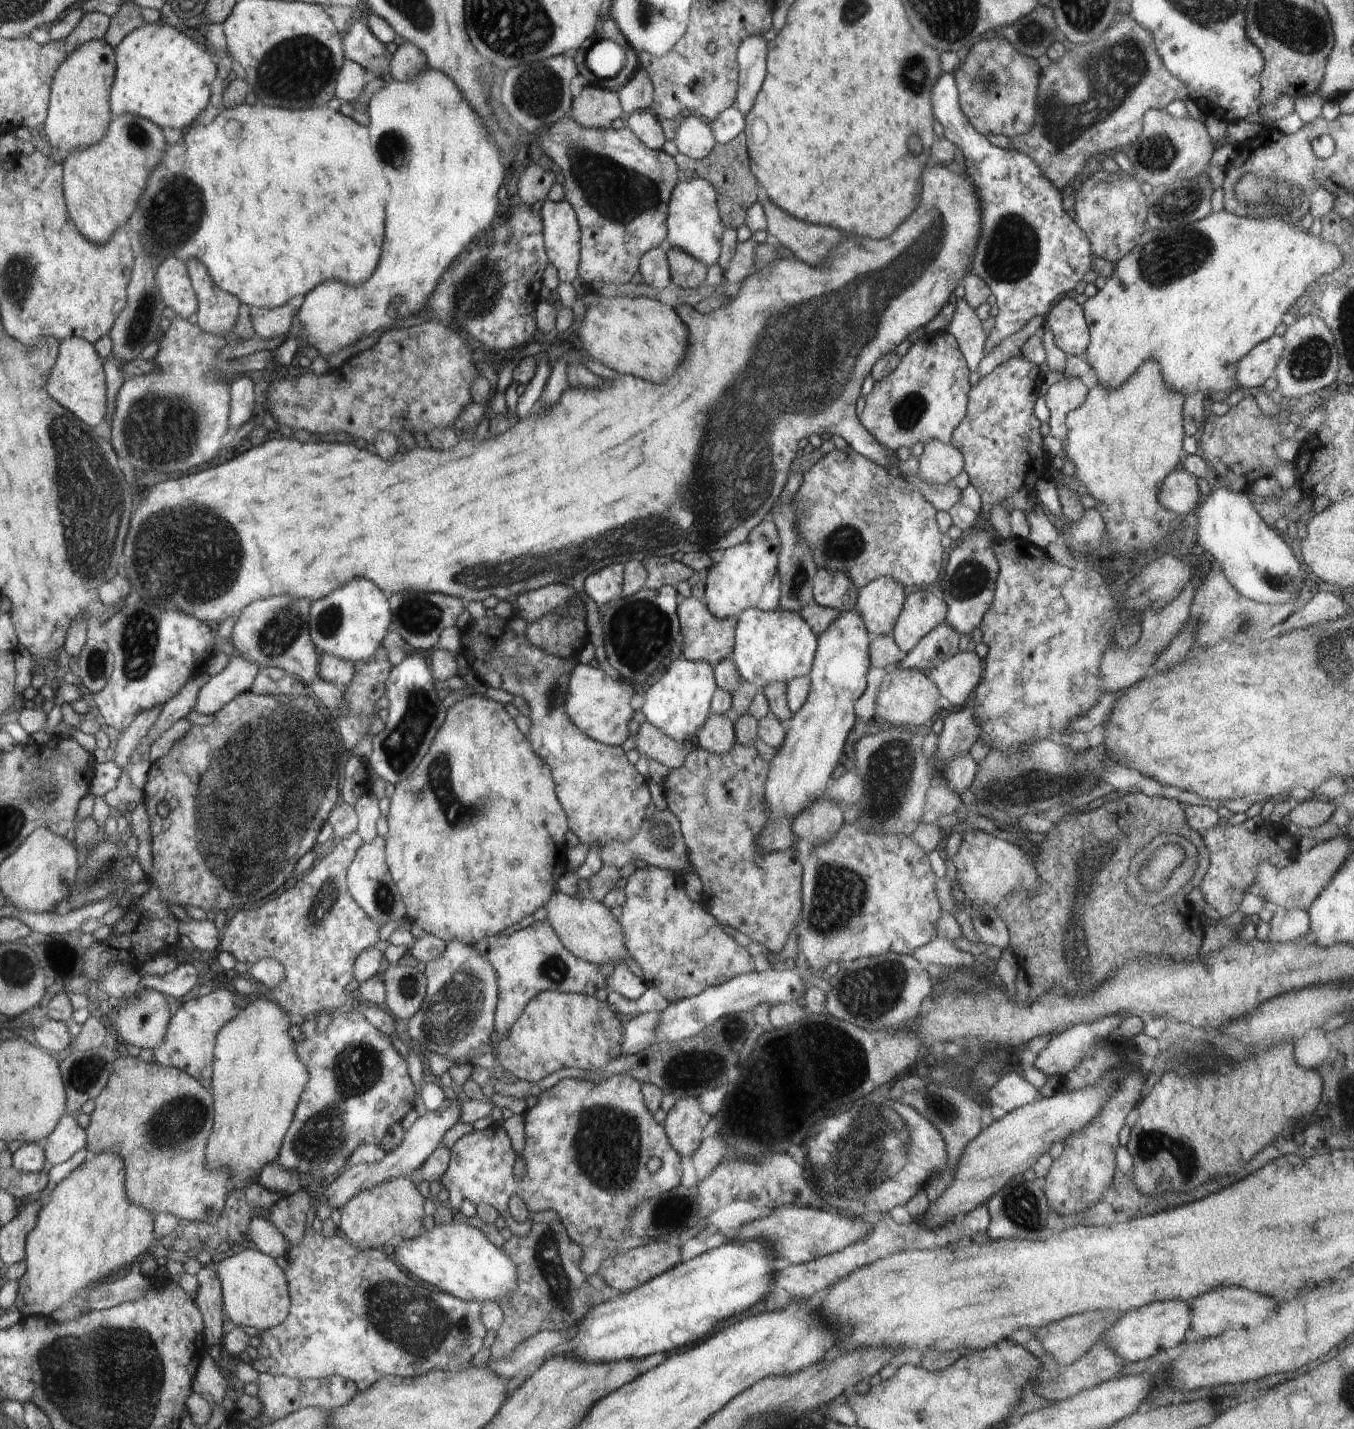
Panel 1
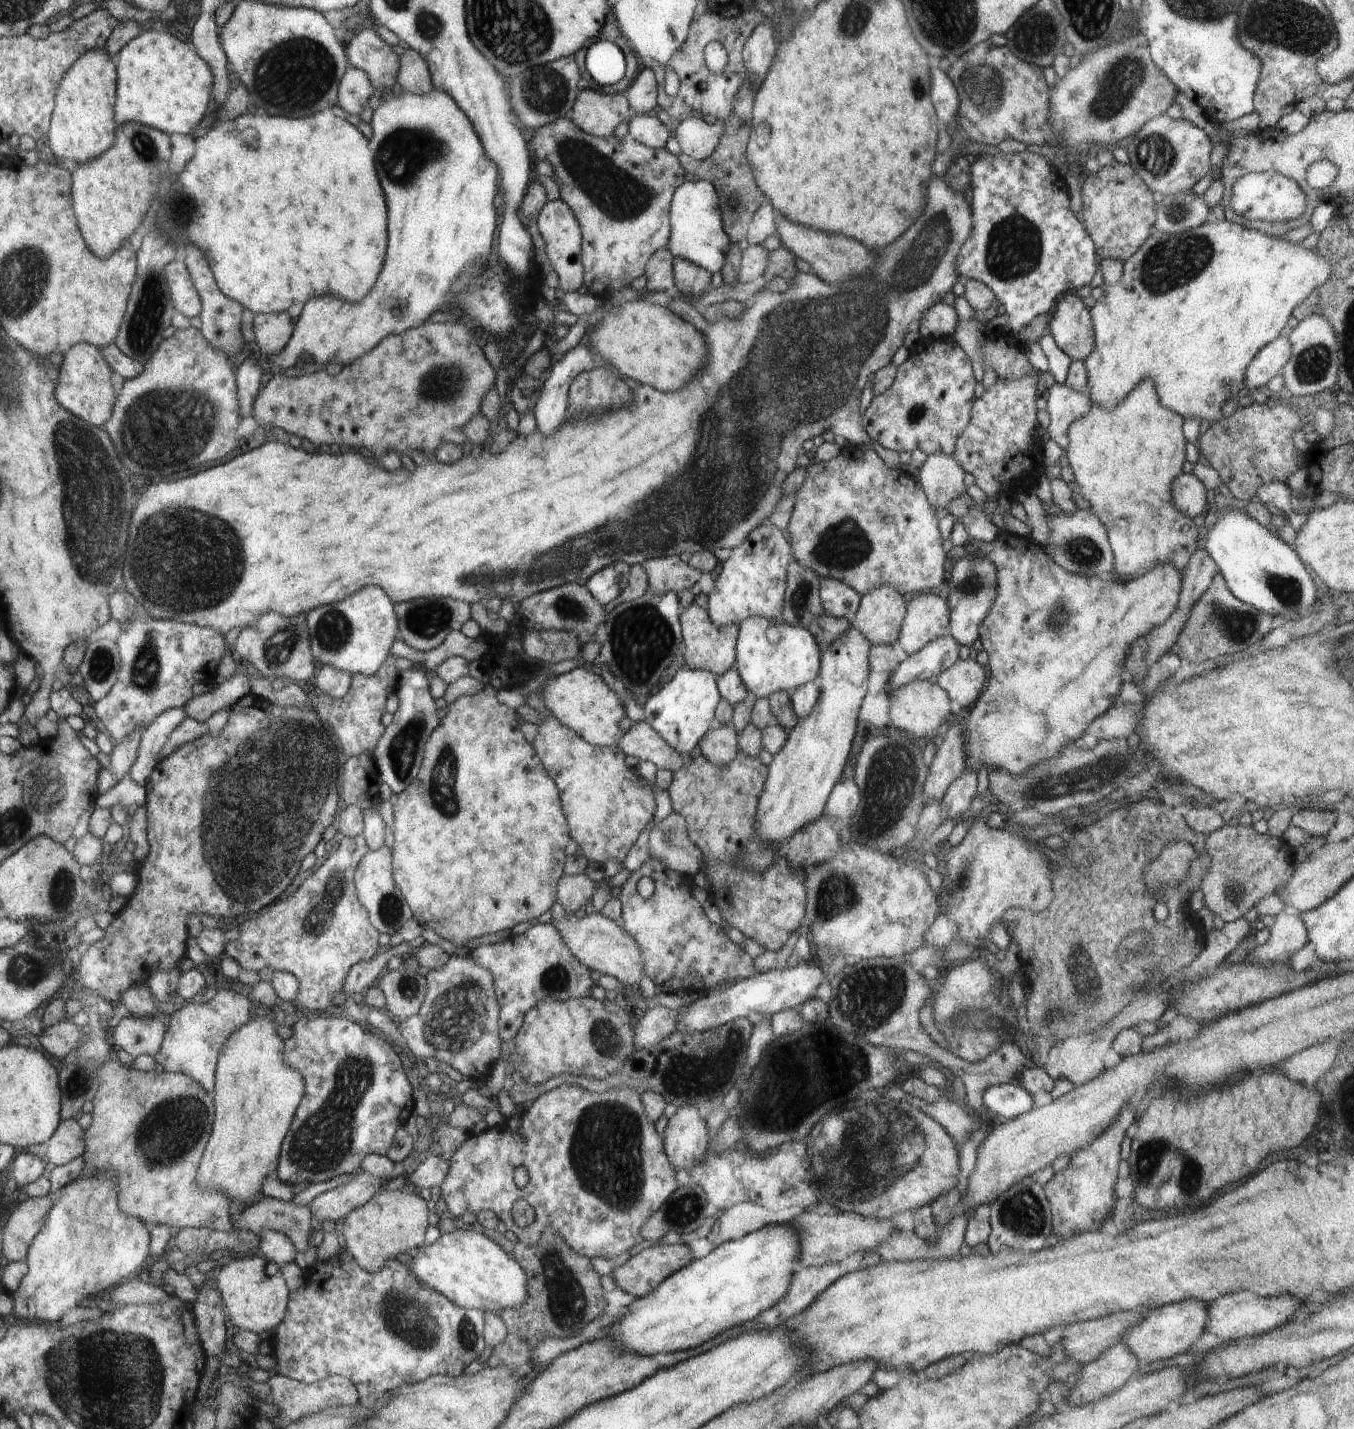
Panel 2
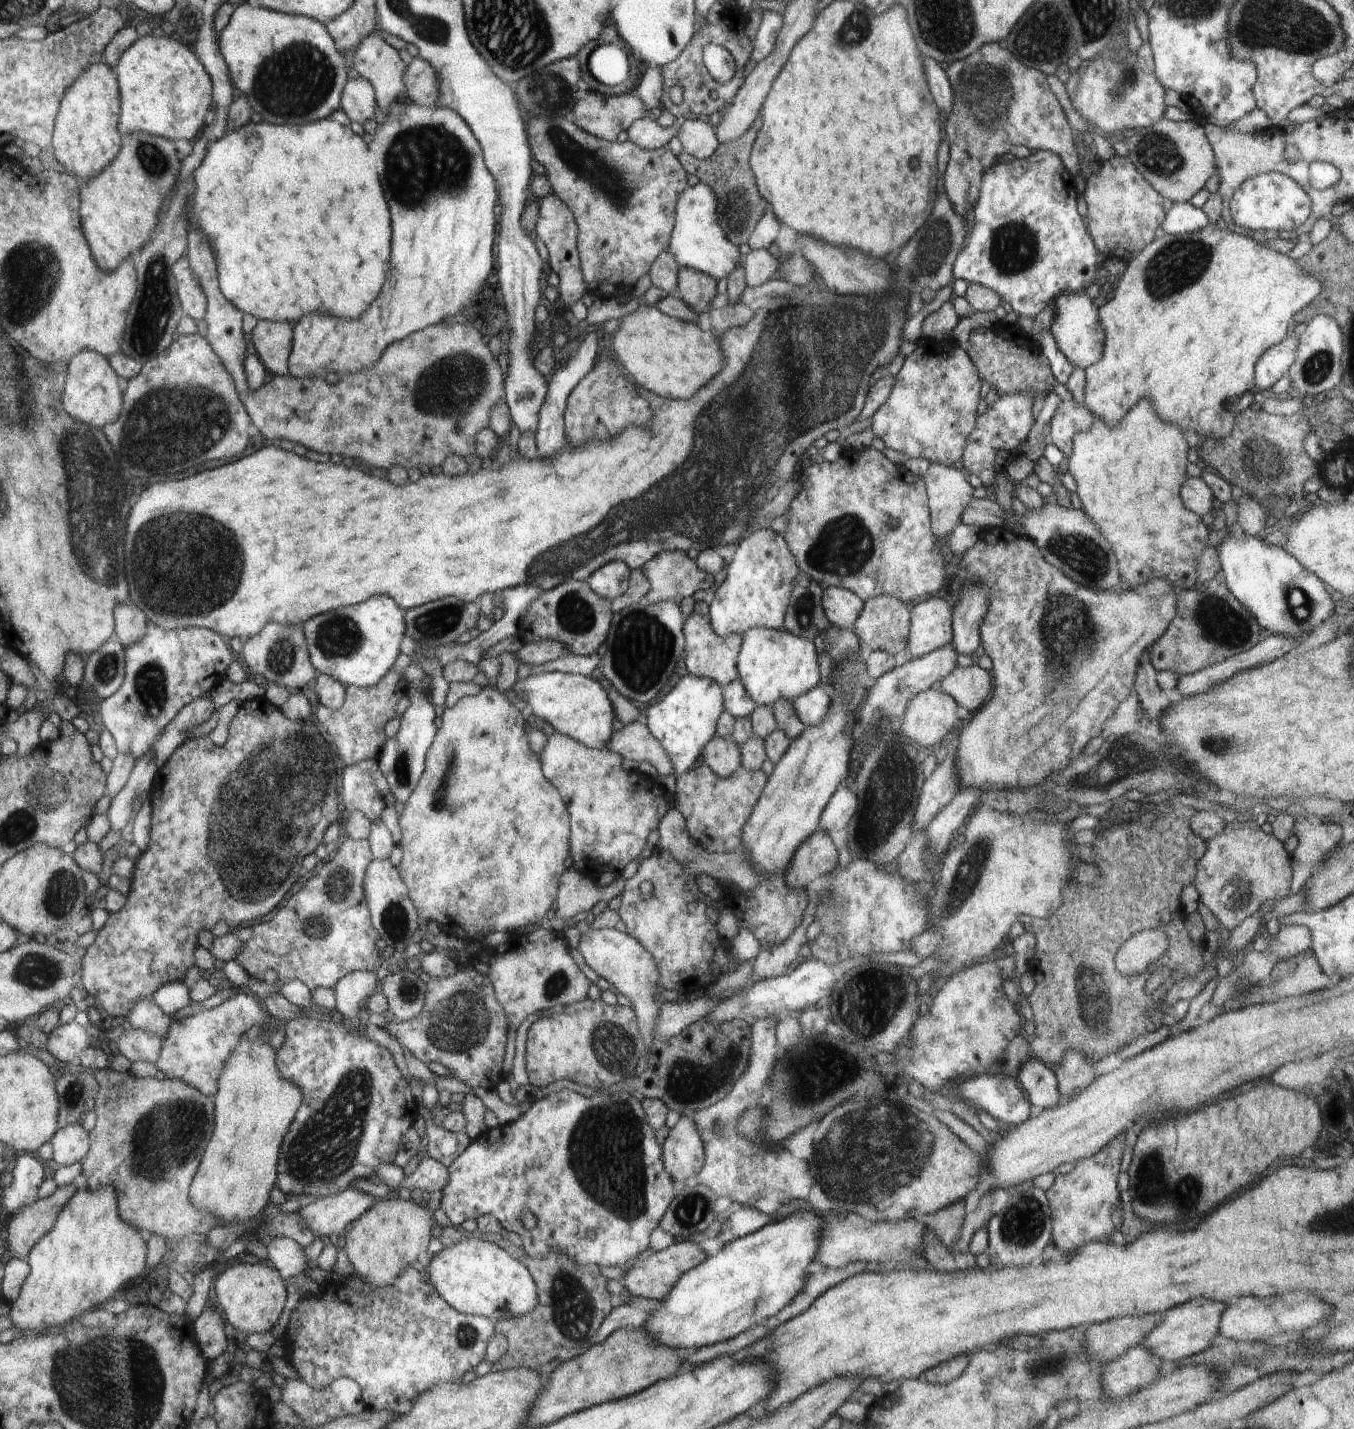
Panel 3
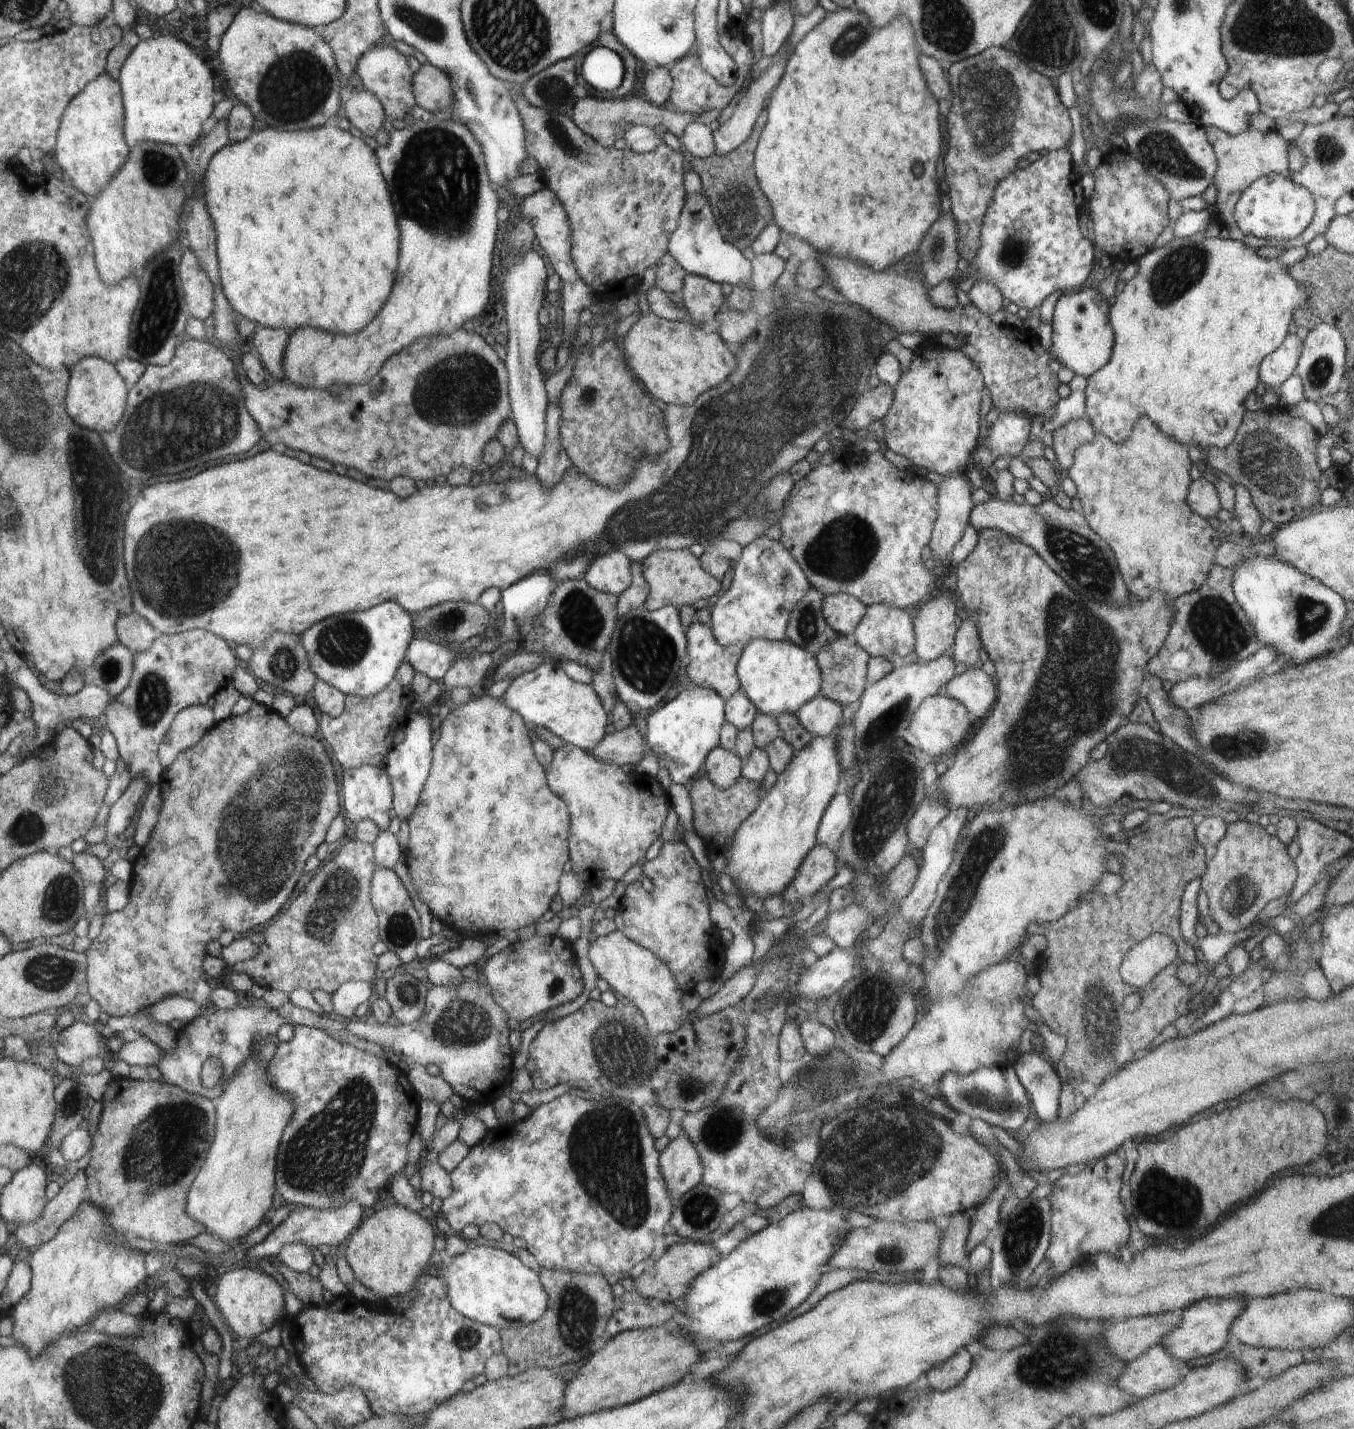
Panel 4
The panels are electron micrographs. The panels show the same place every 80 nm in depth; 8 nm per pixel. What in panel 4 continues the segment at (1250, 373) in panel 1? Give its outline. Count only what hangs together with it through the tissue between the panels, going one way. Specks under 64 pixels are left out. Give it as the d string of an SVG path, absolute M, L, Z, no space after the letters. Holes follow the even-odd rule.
M1288 332L1284 342L1260 363L1259 380L1267 388L1277 390L1295 372L1302 349L1303 340L1296 333Z

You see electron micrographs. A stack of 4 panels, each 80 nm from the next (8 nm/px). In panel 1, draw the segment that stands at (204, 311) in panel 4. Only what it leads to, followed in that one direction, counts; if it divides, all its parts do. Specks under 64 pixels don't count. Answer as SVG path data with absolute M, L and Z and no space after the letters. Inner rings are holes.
M168 257L159 264L155 281L162 293L166 306L177 315L188 319L198 311L198 295L191 285L191 277L186 262Z

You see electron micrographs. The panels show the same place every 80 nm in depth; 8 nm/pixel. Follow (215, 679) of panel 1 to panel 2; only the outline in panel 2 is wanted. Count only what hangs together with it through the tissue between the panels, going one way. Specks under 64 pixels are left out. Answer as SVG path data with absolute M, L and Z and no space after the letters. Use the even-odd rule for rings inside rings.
M240 663L234 677L224 683L218 684L216 689L209 693L196 695L184 707L185 715L191 719L204 723L212 714L233 705L245 694L251 692L250 680L245 672L245 665Z

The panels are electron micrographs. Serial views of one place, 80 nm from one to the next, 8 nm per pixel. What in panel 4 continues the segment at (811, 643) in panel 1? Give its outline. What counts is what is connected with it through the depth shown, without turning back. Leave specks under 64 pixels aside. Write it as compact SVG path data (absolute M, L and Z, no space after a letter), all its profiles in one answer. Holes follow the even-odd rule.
M753 639L742 648L738 677L742 691L755 704L758 712L776 719L784 712L796 716L797 711L810 703L821 690L821 672L817 659L807 649L788 640Z

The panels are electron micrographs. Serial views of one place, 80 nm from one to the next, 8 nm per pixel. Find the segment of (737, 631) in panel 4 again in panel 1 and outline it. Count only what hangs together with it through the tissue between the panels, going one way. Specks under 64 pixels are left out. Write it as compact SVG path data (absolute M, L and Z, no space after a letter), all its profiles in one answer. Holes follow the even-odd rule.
M767 517L765 518L758 526L754 528L754 530L751 532L748 539L746 539L741 545L736 545L733 547L730 547L729 549L726 549L724 551L724 555L722 556L722 559L717 564L713 564L713 567L708 570L708 581L705 586L705 595L706 595L706 607L714 616L720 618L720 619L727 619L731 616L736 616L738 618L739 614L742 611L748 610L750 607L753 609L760 609L764 611L776 611L779 606L779 598L781 597L781 580L779 577L779 570L778 570L778 555L779 555L779 549L781 548L781 542L777 535L777 530L775 527L775 524L772 520L772 518Z

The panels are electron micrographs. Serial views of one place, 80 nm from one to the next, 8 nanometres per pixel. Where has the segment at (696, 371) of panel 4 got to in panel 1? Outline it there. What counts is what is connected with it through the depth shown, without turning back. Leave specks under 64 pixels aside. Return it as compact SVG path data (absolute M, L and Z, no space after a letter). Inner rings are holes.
M598 296L598 301L587 310L586 318L576 323L575 330L583 350L608 368L662 384L686 360L688 330L668 305L644 296L634 299Z

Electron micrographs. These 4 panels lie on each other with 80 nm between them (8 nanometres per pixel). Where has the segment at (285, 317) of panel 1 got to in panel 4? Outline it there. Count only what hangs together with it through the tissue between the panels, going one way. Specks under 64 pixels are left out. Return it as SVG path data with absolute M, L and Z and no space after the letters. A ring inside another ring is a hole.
M259 327L253 339L261 363L277 382L284 376L283 358L289 336L290 332L284 329Z

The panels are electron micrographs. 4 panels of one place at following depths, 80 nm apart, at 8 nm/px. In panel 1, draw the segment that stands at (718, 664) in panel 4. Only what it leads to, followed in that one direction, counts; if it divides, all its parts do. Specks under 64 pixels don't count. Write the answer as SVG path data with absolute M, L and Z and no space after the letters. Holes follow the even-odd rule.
M693 596L680 598L678 606L680 624L683 624L684 648L683 658L689 661L704 661L712 668L720 661L730 659L735 648L735 628L738 626L736 616L720 619Z

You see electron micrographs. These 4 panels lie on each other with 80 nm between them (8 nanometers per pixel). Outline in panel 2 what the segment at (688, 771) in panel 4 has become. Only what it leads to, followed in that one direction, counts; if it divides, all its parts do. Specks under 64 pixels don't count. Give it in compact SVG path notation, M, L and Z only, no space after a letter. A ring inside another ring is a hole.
M681 668L668 684L643 701L644 721L687 759L697 753L700 742L716 726L715 715L721 698L718 678L710 671Z

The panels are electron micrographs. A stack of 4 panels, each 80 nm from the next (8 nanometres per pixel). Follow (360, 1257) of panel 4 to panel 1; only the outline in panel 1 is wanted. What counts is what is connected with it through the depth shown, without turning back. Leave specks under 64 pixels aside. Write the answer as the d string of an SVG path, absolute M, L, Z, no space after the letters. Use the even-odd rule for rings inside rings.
M400 1177L372 1187L357 1194L341 1209L339 1232L348 1236L348 1240L357 1249L378 1249L394 1246L396 1249L404 1241L415 1239L425 1233L422 1228L424 1220L424 1199L418 1192L418 1186L412 1184L412 1178Z

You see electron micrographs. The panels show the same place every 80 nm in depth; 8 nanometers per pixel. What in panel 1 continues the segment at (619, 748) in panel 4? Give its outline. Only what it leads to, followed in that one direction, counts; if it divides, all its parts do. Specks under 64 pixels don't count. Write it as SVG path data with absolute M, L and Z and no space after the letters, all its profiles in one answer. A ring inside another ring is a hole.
M644 721L636 734L632 735L627 743L622 743L621 747L626 752L638 750L640 756L656 760L669 769L680 768L686 762L686 747L672 740L664 731L648 721Z

